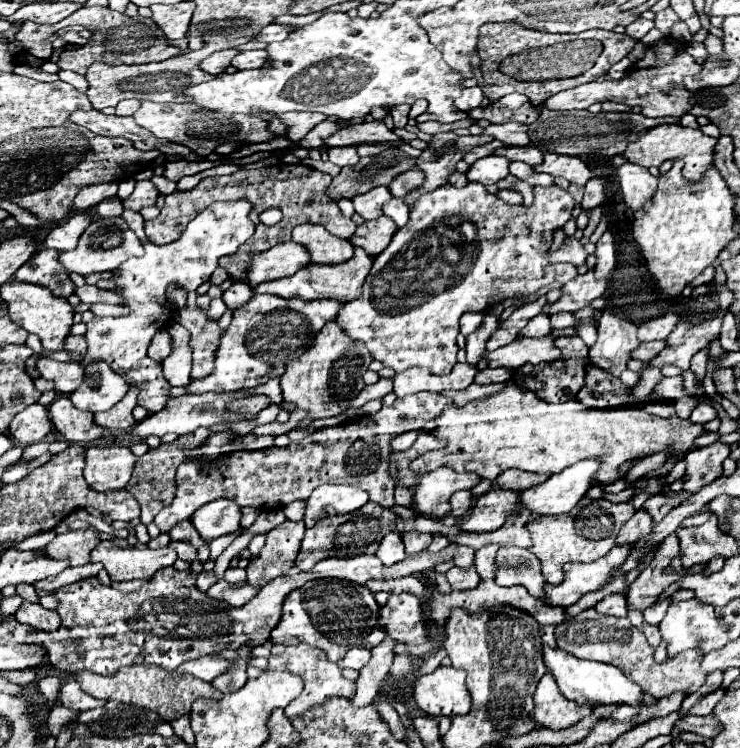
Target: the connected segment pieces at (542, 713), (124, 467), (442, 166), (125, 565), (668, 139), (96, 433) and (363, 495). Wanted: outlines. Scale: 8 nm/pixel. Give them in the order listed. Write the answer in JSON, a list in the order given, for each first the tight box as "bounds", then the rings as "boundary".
[{"bounds":[531,673,594,731],"boundary":[[[545,673],[545,677],[539,681],[533,699],[535,709],[531,711],[531,719],[555,731],[575,725],[583,717],[591,715],[591,709],[594,707],[591,703],[577,705],[575,701],[567,701],[567,697],[559,693],[559,687],[551,673]]]},{"bounds":[85,445,137,491],"boundary":[[[91,445],[85,451],[85,481],[95,491],[123,489],[135,469],[137,457],[123,445]]]},{"bounds":[405,133,487,207],"boundary":[[[437,133],[427,143],[427,149],[417,159],[417,167],[425,173],[425,183],[411,191],[405,197],[405,203],[411,207],[423,191],[433,191],[435,187],[441,187],[449,181],[451,173],[455,171],[455,165],[469,153],[473,147],[487,143],[487,137],[483,135],[457,135],[457,133]]]},{"bounds":[91,541,177,581],"boundary":[[[101,541],[91,551],[91,561],[103,563],[113,581],[123,579],[149,579],[155,571],[173,565],[177,553],[169,547],[163,549],[131,549],[119,547],[113,541]]]},{"bounds":[623,123,717,181],"boundary":[[[663,123],[663,125],[657,125],[655,129],[649,129],[647,133],[643,133],[643,137],[639,137],[639,141],[627,145],[623,157],[635,165],[641,165],[641,167],[653,167],[653,165],[659,167],[667,159],[681,159],[684,163],[682,175],[685,179],[699,181],[701,175],[713,165],[715,143],[717,143],[717,139],[703,135],[699,129],[685,129],[681,125]]]},{"bounds":[49,395,103,443],"boundary":[[[61,395],[59,399],[55,399],[49,405],[49,413],[51,413],[51,421],[57,427],[57,431],[69,441],[87,443],[103,435],[103,427],[95,425],[93,413],[81,411],[75,405],[71,405],[67,395]]]},{"bounds":[305,485,369,527],"boundary":[[[321,485],[307,499],[305,527],[313,527],[319,519],[325,517],[325,509],[333,507],[339,515],[361,509],[369,501],[367,491],[353,485]]]}]

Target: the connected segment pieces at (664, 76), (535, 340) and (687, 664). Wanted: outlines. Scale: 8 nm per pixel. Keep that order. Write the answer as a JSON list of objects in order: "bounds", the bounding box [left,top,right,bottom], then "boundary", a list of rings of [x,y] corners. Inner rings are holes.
[{"bounds":[543,7,701,119],"boundary":[[[671,7],[655,13],[655,27],[663,33],[663,39],[655,45],[651,45],[647,49],[645,59],[639,61],[639,65],[635,69],[631,69],[631,73],[627,73],[623,79],[597,79],[585,85],[579,85],[575,89],[567,89],[561,91],[553,97],[549,97],[543,105],[551,111],[573,111],[573,109],[589,109],[593,103],[603,103],[605,101],[613,101],[615,103],[625,103],[629,107],[639,105],[645,107],[649,103],[651,97],[655,97],[657,101],[657,117],[677,117],[681,119],[681,115],[689,113],[691,103],[689,97],[691,93],[685,89],[683,85],[683,77],[685,75],[697,75],[701,65],[685,53],[685,45],[671,39],[669,37],[669,27],[673,23],[677,23],[679,17],[673,13]]]},{"bounds":[483,335,563,369],"boundary":[[[553,335],[517,339],[505,347],[499,347],[493,353],[485,353],[483,357],[487,359],[489,367],[505,367],[505,369],[551,363],[551,361],[559,361],[559,357],[563,357],[559,353],[559,349],[555,349],[555,339],[557,337],[553,337]]]},{"bounds":[555,609,705,697],"boundary":[[[595,609],[583,611],[559,625],[555,625],[557,647],[567,651],[579,659],[591,659],[599,663],[609,663],[619,667],[633,683],[637,683],[645,693],[653,697],[665,697],[675,691],[697,691],[705,683],[705,673],[701,671],[703,653],[689,649],[677,655],[675,659],[667,659],[665,663],[653,661],[653,649],[649,647],[643,633],[639,633],[627,617],[609,617],[601,615]]]}]

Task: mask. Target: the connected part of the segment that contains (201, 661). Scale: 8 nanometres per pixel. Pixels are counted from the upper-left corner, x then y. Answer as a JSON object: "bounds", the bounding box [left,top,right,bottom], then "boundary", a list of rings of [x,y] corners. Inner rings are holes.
{"bounds":[173,655,231,683],"boundary":[[[205,655],[205,657],[193,659],[193,661],[185,661],[183,665],[179,665],[179,669],[173,671],[173,675],[189,673],[189,675],[195,675],[197,679],[203,679],[203,681],[211,683],[217,675],[225,673],[229,667],[231,667],[231,663],[225,661],[223,657],[219,657],[219,655],[215,655],[215,657]]]}

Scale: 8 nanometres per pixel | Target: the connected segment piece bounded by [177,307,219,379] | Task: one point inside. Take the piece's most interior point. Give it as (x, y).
(204, 333)

